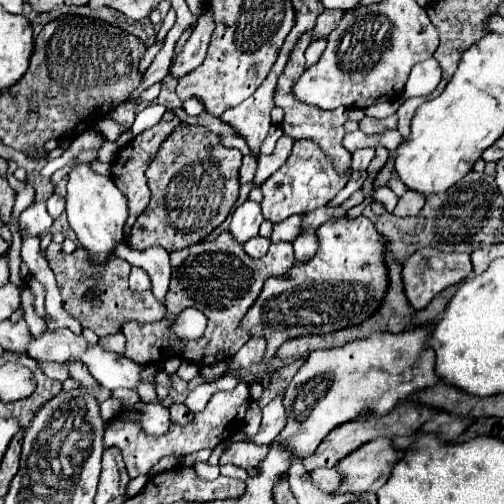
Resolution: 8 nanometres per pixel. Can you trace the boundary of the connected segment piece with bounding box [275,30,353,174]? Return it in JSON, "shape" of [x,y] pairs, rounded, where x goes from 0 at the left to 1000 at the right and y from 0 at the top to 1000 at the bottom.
{"shape":[[[617,60],[605,63],[589,87],[585,87],[585,99],[577,103],[573,111],[573,123],[562,139],[562,147],[554,151],[554,163],[550,163],[550,183],[546,183],[546,206],[558,210],[565,218],[565,234],[558,242],[558,258],[565,270],[581,274],[581,278],[597,278],[597,274],[609,274],[617,282],[625,282],[661,321],[665,321],[665,337],[673,337],[673,345],[688,345],[696,337],[696,302],[688,294],[681,294],[677,278],[685,270],[685,258],[681,258],[681,246],[688,242],[688,214],[665,214],[665,218],[633,218],[633,210],[609,210],[601,202],[593,202],[585,190],[577,190],[577,179],[585,171],[585,163],[593,159],[593,151],[605,143],[605,95],[617,87]]]}

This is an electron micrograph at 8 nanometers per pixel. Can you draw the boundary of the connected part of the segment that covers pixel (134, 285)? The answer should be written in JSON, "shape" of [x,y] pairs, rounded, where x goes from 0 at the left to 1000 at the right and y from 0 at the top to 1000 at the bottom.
{"shape":[[[260,532],[260,548],[256,548],[256,571],[268,583],[284,583],[288,575],[300,575],[300,560],[296,560],[296,544],[284,532]]]}

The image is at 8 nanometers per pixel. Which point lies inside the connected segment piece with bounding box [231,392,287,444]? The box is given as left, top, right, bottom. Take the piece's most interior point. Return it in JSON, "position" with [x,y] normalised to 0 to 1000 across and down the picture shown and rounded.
{"position":[544,819]}

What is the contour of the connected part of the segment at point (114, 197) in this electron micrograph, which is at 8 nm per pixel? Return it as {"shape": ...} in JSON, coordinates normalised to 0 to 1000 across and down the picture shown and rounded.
{"shape":[[[153,321],[141,329],[141,341],[133,345],[133,429],[137,429],[137,448],[145,452],[145,460],[153,464],[157,480],[165,492],[177,496],[177,508],[185,520],[204,520],[228,492],[232,480],[244,476],[244,448],[252,437],[252,393],[248,385],[228,369],[228,361],[220,361],[220,353],[212,349],[196,349],[192,341],[185,341],[181,321]]]}

